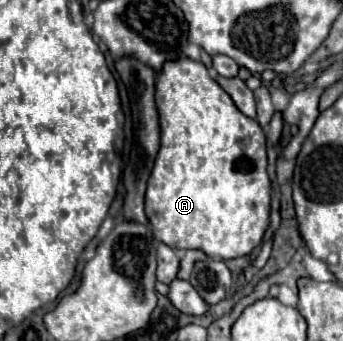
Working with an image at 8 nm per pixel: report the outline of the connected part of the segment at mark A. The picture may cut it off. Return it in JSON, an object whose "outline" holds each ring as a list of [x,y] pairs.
{"outline":[[[182,57],[166,63],[156,81],[156,107],[160,113],[162,143],[148,177],[146,217],[158,241],[172,249],[198,249],[208,257],[230,261],[248,255],[262,243],[270,221],[270,177],[266,157],[266,135],[256,119],[238,113],[230,95],[208,75],[202,63]]]}

